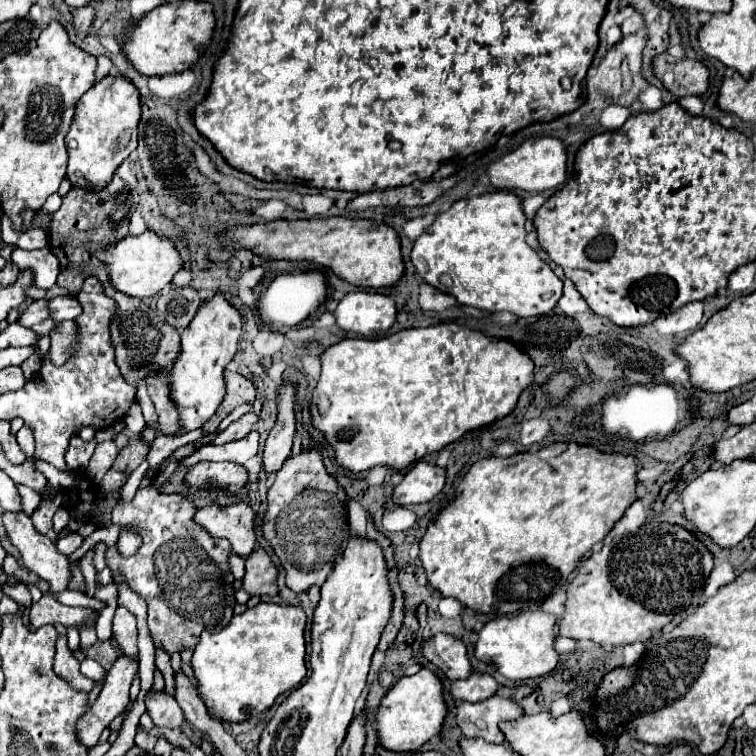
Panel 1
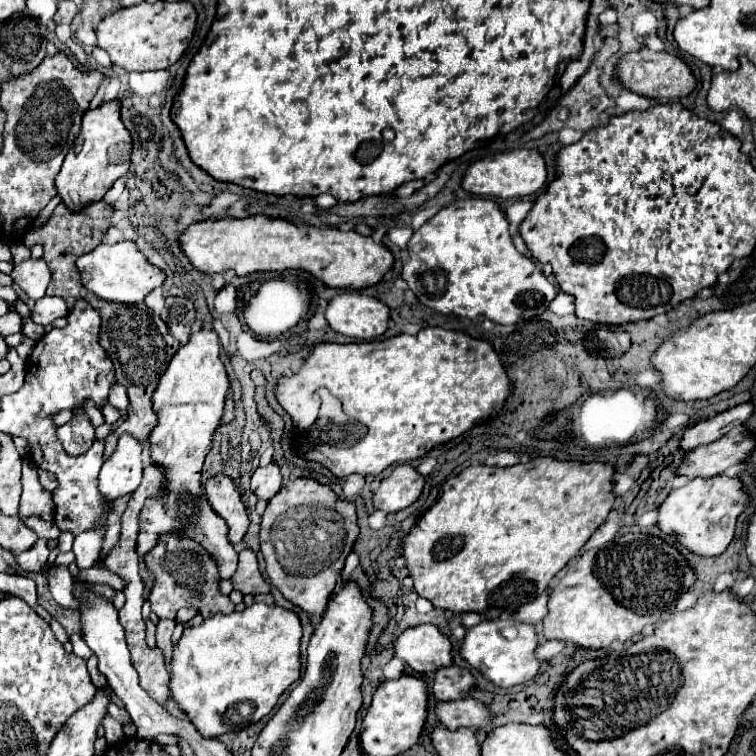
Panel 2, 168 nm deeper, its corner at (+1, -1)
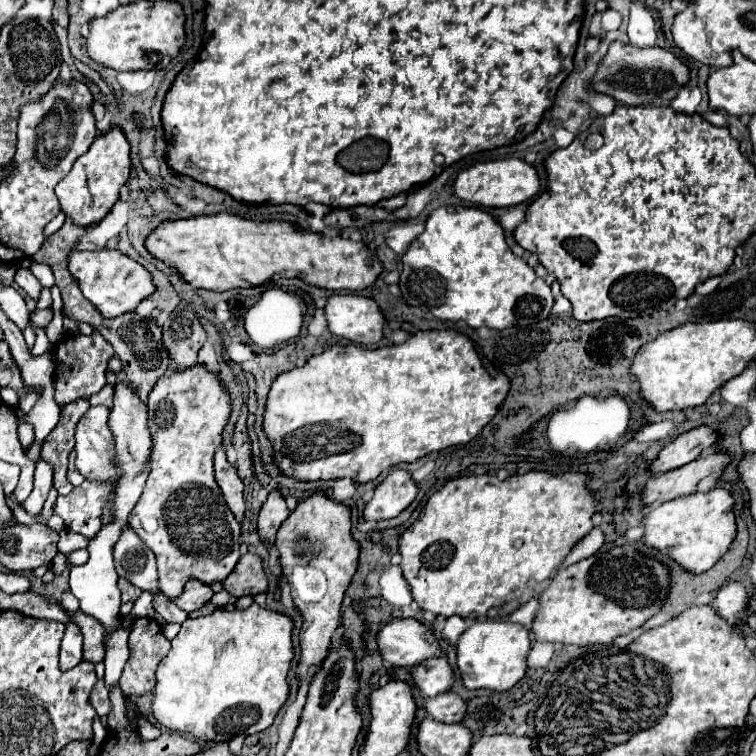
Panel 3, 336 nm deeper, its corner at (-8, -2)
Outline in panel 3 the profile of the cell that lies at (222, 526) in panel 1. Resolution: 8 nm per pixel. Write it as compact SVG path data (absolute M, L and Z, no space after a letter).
M221 448L215 452L215 480L217 480L219 488L221 488L221 494L223 494L225 502L227 502L227 506L235 514L237 522L243 524L243 518L245 518L243 482L239 480L235 468L227 462L225 452Z

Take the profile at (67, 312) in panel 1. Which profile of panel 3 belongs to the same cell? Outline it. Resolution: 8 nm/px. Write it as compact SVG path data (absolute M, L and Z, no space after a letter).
M53 308L35 310L35 312L31 314L31 322L33 322L35 326L41 326L41 328L45 328L45 326L47 326L51 320L53 320Z

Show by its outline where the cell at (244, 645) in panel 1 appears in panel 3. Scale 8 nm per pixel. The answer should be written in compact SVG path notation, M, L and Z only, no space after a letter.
M253 604L247 610L215 610L211 616L187 618L173 640L169 654L159 662L157 688L153 698L153 714L167 728L193 734L199 742L229 742L233 736L257 734L267 730L279 708L289 696L289 670L295 650L291 644L293 620L269 608Z

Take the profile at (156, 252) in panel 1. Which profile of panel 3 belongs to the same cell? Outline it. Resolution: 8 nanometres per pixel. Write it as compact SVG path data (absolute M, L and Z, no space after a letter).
M95 250L95 252L73 252L69 258L69 270L79 278L79 288L83 296L107 318L121 316L135 310L141 300L155 292L151 272L119 250Z

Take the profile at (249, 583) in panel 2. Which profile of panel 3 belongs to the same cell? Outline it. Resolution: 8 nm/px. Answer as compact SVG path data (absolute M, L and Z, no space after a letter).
M257 554L241 556L235 570L229 574L229 578L223 580L223 586L235 598L267 592L269 582L267 582L267 574L263 570L263 560Z

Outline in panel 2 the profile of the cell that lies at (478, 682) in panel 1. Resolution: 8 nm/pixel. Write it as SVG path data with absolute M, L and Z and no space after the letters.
M450 665L450 667L440 667L436 669L432 677L432 695L438 701L452 701L452 699L462 699L464 693L468 693L474 685L474 677L470 675L468 669Z

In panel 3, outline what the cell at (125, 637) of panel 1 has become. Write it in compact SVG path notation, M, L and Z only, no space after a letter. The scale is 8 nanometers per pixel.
M135 618L129 644L133 654L125 664L119 686L125 696L141 696L155 690L155 670L161 658L171 650L171 642L163 636L161 626L153 618Z

